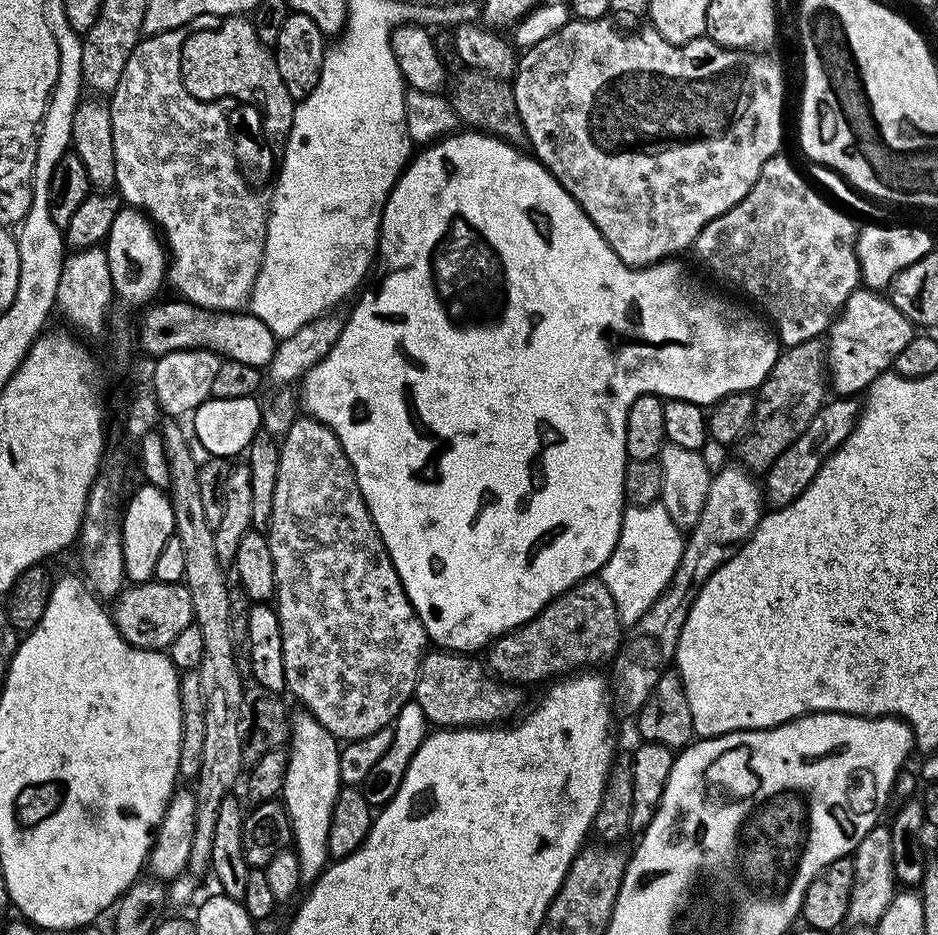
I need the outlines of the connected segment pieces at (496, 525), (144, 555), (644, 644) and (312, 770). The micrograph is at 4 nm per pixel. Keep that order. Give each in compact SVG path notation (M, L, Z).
M460 130L451 136L445 136L442 140L421 147L409 159L404 171L401 172L396 184L392 187L392 192L382 210L380 241L376 244L374 261L376 281L372 285L369 283L359 293L359 296L361 295L360 301L353 306L352 313L346 316L344 329L338 342L334 342L331 350L299 381L298 400L307 415L326 425L338 438L338 442L342 442L342 450L354 470L362 498L374 518L374 526L394 562L394 570L398 574L414 610L420 615L420 621L426 630L429 641L437 649L461 654L476 654L480 647L481 651L498 637L512 632L515 628L521 628L523 624L533 620L551 600L561 596L575 584L579 584L581 580L595 577L603 569L618 542L618 534L624 521L626 507L624 471L629 461L626 450L626 414L630 410L630 406L634 406L634 402L640 396L658 396L694 402L701 406L711 406L717 400L721 400L723 396L759 389L760 385L764 383L764 379L770 374L774 362L779 358L782 351L782 345L774 335L773 329L759 315L756 317L754 313L747 312L742 305L735 304L734 301L727 300L726 297L719 296L716 292L707 292L696 280L688 280L687 270L678 261L679 259L669 258L661 260L658 264L652 264L648 268L632 268L626 262L622 262L622 258L618 258L618 254L614 254L614 250L610 250L606 238L602 238L602 234L594 226L594 222L590 222L588 215L580 209L578 202L574 202L572 195L544 169L544 165L529 155L527 151L514 148L496 136L488 136L479 130Z
M141 483L141 488L128 500L124 508L124 517L119 517L120 541L122 542L122 560L125 577L132 584L147 584L154 577L158 557L166 542L176 535L174 506L172 497L165 489L156 488L153 484Z
M743 466L735 467L724 468L720 473L716 472L711 477L701 516L687 533L684 542L684 553L678 562L675 574L672 576L671 584L645 610L640 621L631 625L632 637L629 640L627 637L623 641L622 647L615 657L614 665L616 664L616 669L613 670L612 676L610 675L610 684L614 689L614 700L619 711L621 708L624 712L632 712L631 714L639 713L640 707L651 698L652 691L654 691L661 673L673 663L678 638L682 634L682 626L686 622L688 612L692 609L693 601L696 600L696 596L700 592L700 587L708 581L710 574L714 574L714 570L718 570L718 566L727 562L736 553L736 549L752 537L752 531L760 525L760 519L766 514L766 501L761 481L747 468Z
M300 710L297 716L295 713L291 717L282 803L288 812L288 821L292 823L292 844L300 863L300 878L304 882L315 882L330 863L330 814L334 814L334 802L342 787L338 774L340 749L336 737L327 732L308 711Z

